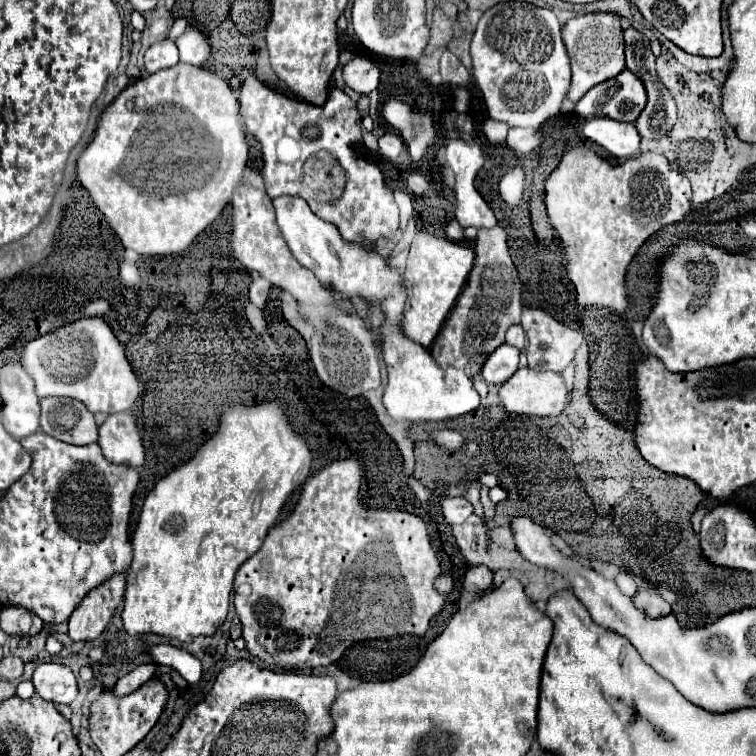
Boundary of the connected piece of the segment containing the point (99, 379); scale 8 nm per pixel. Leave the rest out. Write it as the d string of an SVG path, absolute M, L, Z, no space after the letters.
M101 316L81 318L45 336L31 340L21 356L23 368L35 380L35 392L45 396L69 396L81 400L91 412L125 412L137 396L137 378L125 358L123 346Z

